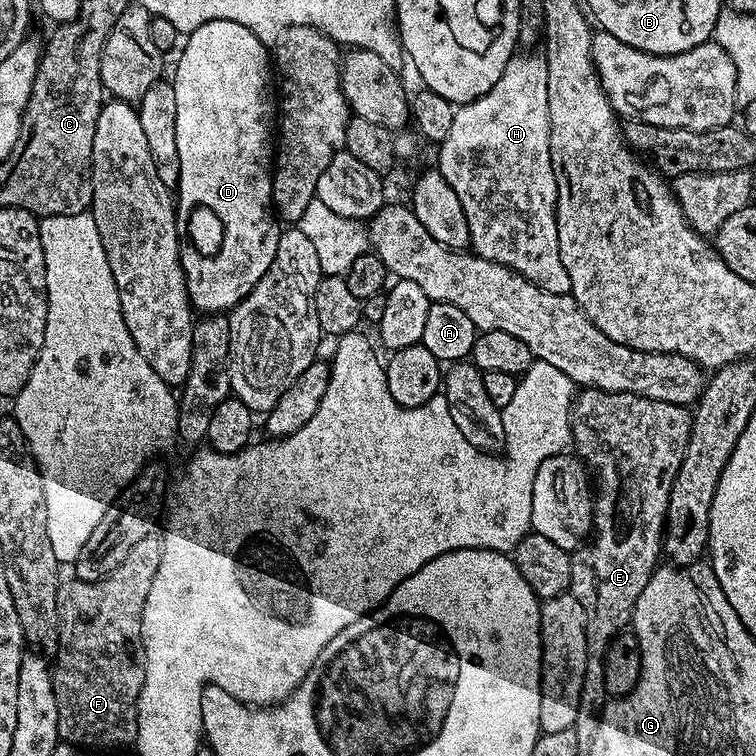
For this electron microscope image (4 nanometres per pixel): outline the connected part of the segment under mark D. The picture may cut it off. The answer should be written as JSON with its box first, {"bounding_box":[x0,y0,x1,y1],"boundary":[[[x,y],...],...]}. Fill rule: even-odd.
{"bounding_box":[174,20,281,314],"boundary":[[[215,20],[214,22],[206,22],[202,26],[198,26],[192,32],[187,33],[184,44],[184,53],[180,56],[180,61],[176,64],[176,80],[174,79],[174,87],[176,89],[176,137],[178,138],[178,158],[180,159],[180,182],[178,185],[178,224],[182,229],[180,234],[180,264],[184,268],[184,281],[188,284],[188,298],[192,301],[193,309],[199,310],[204,314],[224,314],[235,308],[237,302],[242,298],[246,298],[250,294],[250,290],[254,290],[254,286],[262,278],[262,274],[266,274],[270,270],[270,262],[274,262],[274,254],[278,250],[278,242],[280,241],[281,225],[278,223],[277,213],[274,211],[272,200],[272,177],[274,173],[274,147],[272,148],[272,136],[274,140],[274,96],[272,100],[272,72],[274,76],[274,64],[270,59],[270,48],[267,48],[262,41],[259,40],[257,33],[249,28],[247,24],[240,24],[237,20]]]}

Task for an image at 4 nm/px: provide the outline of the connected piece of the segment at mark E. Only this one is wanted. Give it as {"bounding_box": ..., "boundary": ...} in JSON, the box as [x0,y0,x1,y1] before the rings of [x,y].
{"bounding_box":[570,386,692,633],"boundary":[[[591,386],[581,392],[584,393],[581,396],[579,393],[572,405],[571,443],[574,448],[576,444],[575,455],[587,465],[594,477],[591,527],[594,535],[586,546],[575,553],[570,594],[578,603],[586,606],[586,628],[589,633],[620,632],[629,627],[638,594],[646,590],[646,582],[650,582],[658,564],[656,559],[662,556],[664,519],[668,517],[670,490],[690,442],[692,412],[682,404],[658,402],[629,392],[603,392]]]}

